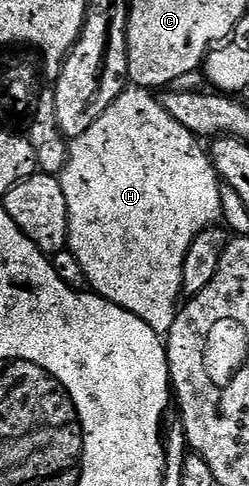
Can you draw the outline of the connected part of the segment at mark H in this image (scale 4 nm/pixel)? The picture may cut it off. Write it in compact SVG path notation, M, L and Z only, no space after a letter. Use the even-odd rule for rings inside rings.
M133 85L121 91L100 118L70 143L70 156L60 178L64 201L68 201L68 249L84 268L89 290L128 309L165 337L180 310L177 299L182 295L184 257L196 236L219 222L223 184L198 136L188 133L180 121L172 121L154 95L153 90Z

